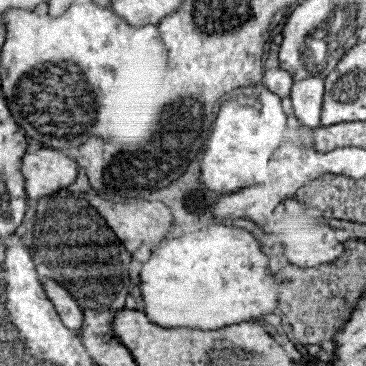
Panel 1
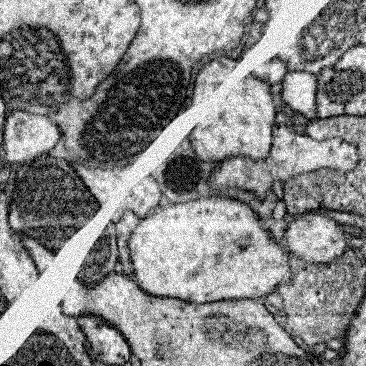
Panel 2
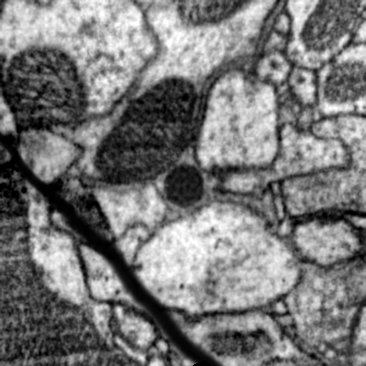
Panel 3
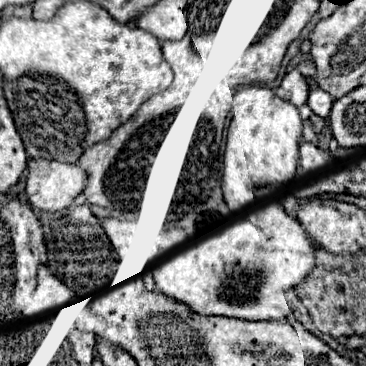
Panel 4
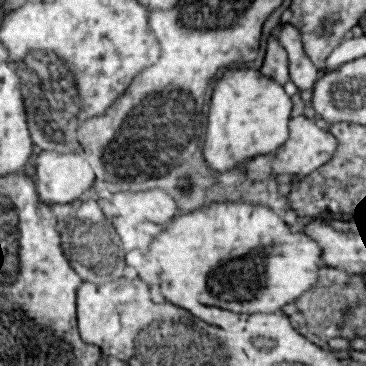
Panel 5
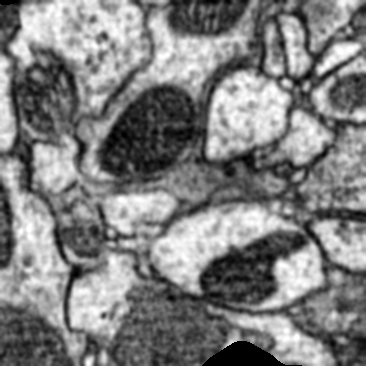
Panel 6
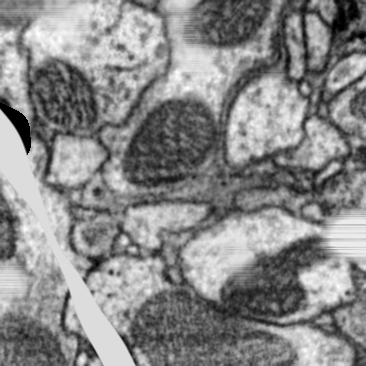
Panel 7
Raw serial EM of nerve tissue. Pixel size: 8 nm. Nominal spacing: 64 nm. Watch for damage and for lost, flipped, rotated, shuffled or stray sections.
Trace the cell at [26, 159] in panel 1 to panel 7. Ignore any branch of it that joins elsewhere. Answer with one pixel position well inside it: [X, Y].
[72, 162]

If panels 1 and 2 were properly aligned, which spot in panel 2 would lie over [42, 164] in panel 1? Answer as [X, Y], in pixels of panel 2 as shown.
[21, 129]

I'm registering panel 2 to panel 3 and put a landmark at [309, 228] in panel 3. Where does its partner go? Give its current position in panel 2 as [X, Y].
[307, 225]

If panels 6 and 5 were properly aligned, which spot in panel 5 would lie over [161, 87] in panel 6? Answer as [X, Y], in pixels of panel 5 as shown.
[164, 90]

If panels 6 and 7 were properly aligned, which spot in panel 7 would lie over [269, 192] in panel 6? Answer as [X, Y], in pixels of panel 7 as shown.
[290, 199]

